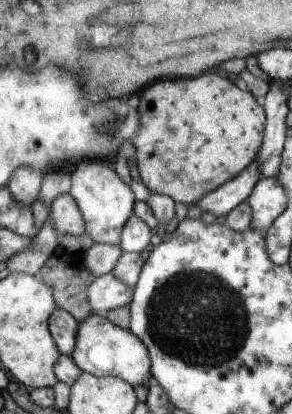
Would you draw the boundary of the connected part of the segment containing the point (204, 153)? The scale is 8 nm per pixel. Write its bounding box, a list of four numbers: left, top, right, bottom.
[132,74,264,205]

